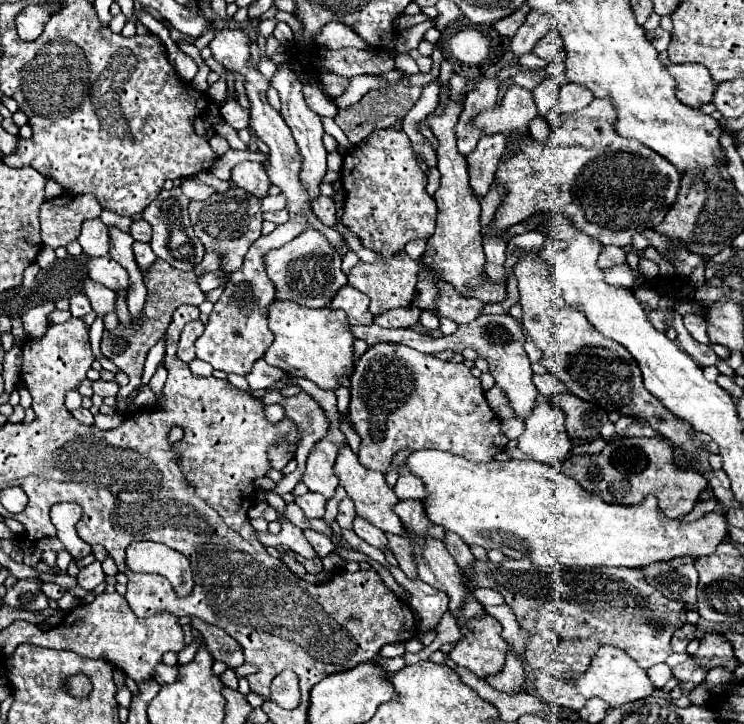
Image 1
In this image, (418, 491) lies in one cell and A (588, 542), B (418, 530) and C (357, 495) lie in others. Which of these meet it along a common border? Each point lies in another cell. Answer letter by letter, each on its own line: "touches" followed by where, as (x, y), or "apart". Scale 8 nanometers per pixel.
A: touches (417, 478)
B: touches (410, 499)
C: touches (396, 494)

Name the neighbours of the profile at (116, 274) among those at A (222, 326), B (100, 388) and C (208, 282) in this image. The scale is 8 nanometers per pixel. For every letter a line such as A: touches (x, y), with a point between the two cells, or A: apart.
A: apart
B: apart
C: apart

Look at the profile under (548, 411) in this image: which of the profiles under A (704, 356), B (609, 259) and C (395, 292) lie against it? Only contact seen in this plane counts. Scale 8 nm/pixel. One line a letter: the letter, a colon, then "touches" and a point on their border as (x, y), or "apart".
A: apart
B: apart
C: apart

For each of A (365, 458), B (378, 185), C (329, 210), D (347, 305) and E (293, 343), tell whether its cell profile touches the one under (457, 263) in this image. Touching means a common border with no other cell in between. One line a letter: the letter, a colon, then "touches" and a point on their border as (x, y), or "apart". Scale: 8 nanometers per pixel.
A: apart
B: touches (436, 216)
C: apart
D: apart
E: apart

